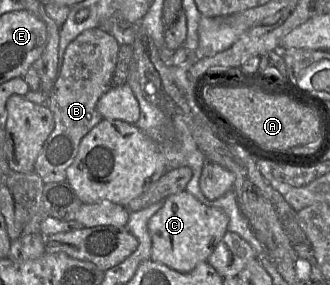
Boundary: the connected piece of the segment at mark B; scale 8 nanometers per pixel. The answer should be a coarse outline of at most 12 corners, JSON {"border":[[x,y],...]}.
{"border":[[100,26],[67,46],[48,107],[55,127],[35,162],[67,180],[103,120],[118,40]]}

